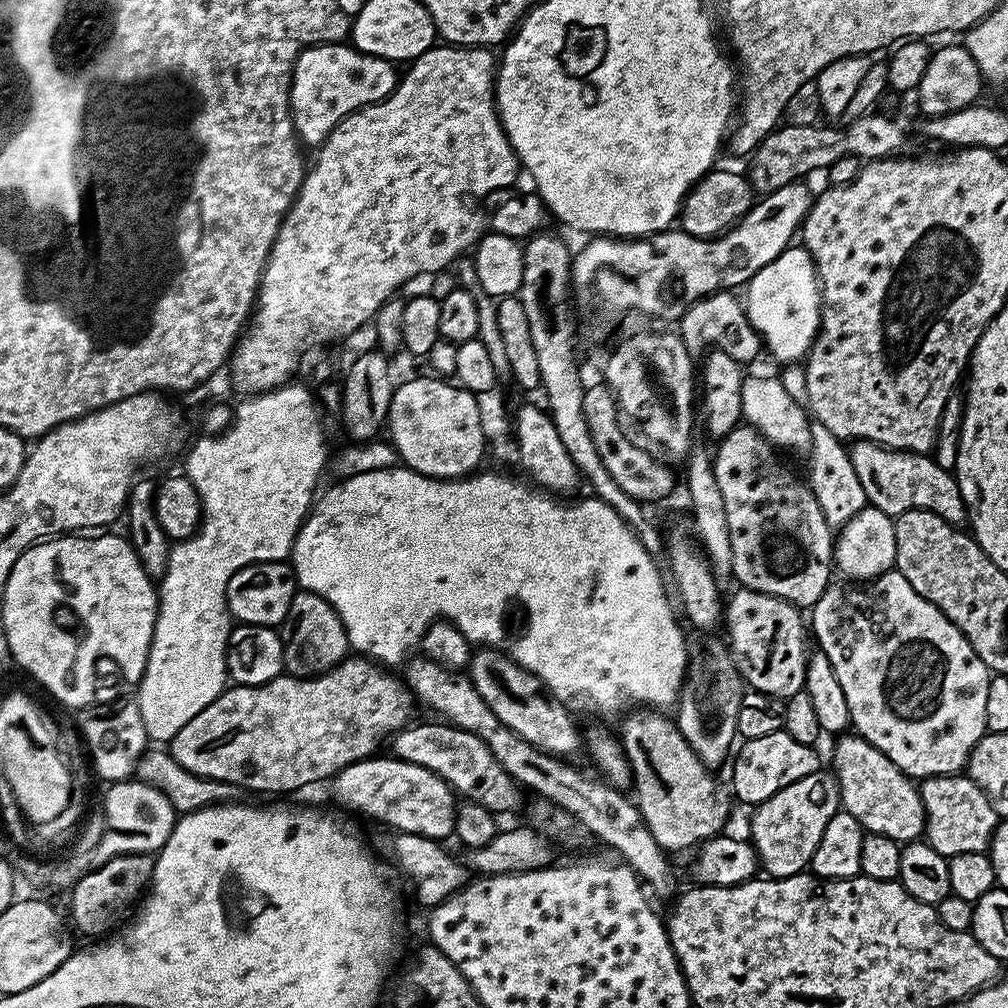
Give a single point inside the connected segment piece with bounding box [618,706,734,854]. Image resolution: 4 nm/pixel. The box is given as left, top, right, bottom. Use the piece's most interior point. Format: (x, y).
(682, 804)

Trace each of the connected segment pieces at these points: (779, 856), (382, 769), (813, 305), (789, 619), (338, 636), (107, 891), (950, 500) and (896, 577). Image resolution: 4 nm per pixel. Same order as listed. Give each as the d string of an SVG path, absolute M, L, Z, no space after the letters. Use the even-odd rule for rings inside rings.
M828 770L806 774L806 778L790 782L790 786L778 790L766 802L755 805L750 843L756 850L759 867L763 871L765 868L772 878L786 878L805 871L812 863L814 850L818 850L818 842L822 842L822 834L826 834L826 822L841 808L840 787Z
M377 754L343 768L332 777L330 787L338 803L345 804L346 807L353 808L380 824L389 824L392 827L389 829L396 832L409 832L444 842L447 841L447 836L451 837L456 831L457 793L451 784L447 784L438 774L426 770L426 766L421 764L398 760L391 754Z
M789 246L782 254L778 254L778 258L774 258L774 262L770 262L770 266L762 266L762 270L754 274L754 278L746 285L746 291L749 322L760 336L766 352L774 359L780 360L781 365L803 361L812 349L816 334L820 330L820 279L812 255L802 246Z
M743 586L735 589L737 592L726 600L726 624L728 620L728 636L726 643L736 662L736 668L744 678L749 689L765 692L771 696L787 698L804 691L804 679L808 669L810 647L810 632L806 627L806 616L801 609L789 600L783 600L770 594L755 592Z
M297 591L279 633L284 644L284 672L290 676L320 676L350 652L348 635L334 606L313 592Z
M150 854L120 855L108 861L103 861L96 872L95 870L88 871L82 879L76 881L70 892L72 894L72 918L77 928L82 933L92 936L88 938L100 938L115 929L117 927L116 922L129 910L133 903L134 906L141 899L141 896L149 887L154 864L155 857Z
M858 440L848 448L848 457L854 466L854 474L858 474L858 482L862 482L862 490L866 490L868 504L882 510L887 516L895 518L910 510L926 510L938 514L951 524L957 526L968 524L966 502L962 502L962 490L958 490L955 475L942 470L942 466L938 466L938 462L931 455L901 452L899 448L884 448L881 444L869 440Z
M898 571L883 572L875 580L867 581L863 586L845 586L843 583L840 583L841 585L836 583L829 583L822 598L818 598L818 602L812 605L810 632L815 643L816 640L820 643L817 644L819 651L824 653L830 666L834 666L834 675L838 677L838 683L842 685L842 694L846 694L846 706L850 706L851 727L863 736L866 742L870 742L878 750L882 750L882 754L886 754L886 758L890 758L890 762L894 762L894 766L901 768L907 776L923 778L963 773L968 767L971 752L988 732L986 690L990 673L982 662L982 658L978 658L978 654L974 654L974 646L970 646L970 642L964 637L962 630L958 630L958 626L950 623L946 614L942 614L942 610L938 610L938 606L926 602L926 598L922 598L922 594L918 594L918 590L914 590L914 586L910 586L910 582L906 582L906 578L902 578L902 574Z

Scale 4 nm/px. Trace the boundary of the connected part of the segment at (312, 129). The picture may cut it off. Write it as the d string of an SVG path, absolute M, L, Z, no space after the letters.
M351 43L315 44L312 48L306 48L292 65L292 89L288 106L292 113L292 124L296 128L296 135L301 145L319 146L324 143L326 137L352 112L365 108L368 104L377 104L396 89L398 83L397 65L386 58L371 56L365 52L359 52Z

